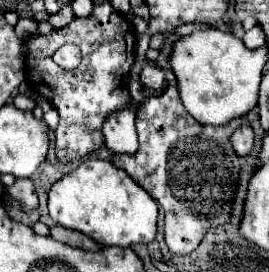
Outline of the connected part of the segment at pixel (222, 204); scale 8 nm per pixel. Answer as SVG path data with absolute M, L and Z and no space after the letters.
M155 65L149 67L151 69L143 71L143 83L153 91L153 95L137 111L139 151L133 157L125 155L127 157L125 167L133 177L133 181L137 181L165 211L165 241L169 249L177 255L189 255L201 243L203 235L209 229L223 225L231 219L231 207L237 193L241 163L239 163L239 155L231 147L229 137L235 131L235 127L241 125L241 121L237 119L237 125L227 123L223 127L213 127L213 125L201 125L195 119L187 119L187 115L183 115L185 107L179 99L175 75L165 69L155 69Z

